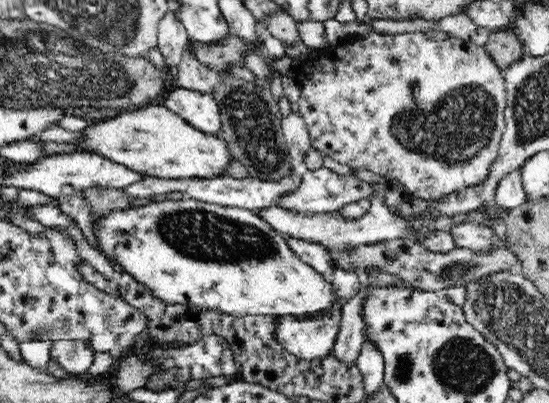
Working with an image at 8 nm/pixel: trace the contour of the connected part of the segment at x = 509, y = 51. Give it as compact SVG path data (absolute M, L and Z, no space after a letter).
M507 30L491 32L484 47L502 71L525 55L519 39L515 39L515 35Z

